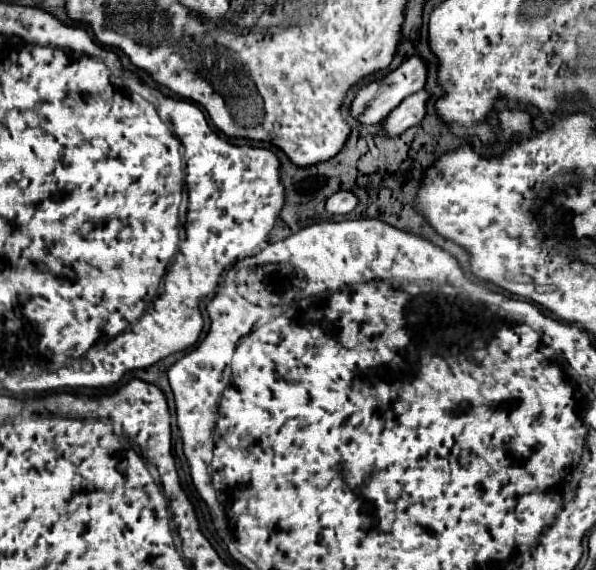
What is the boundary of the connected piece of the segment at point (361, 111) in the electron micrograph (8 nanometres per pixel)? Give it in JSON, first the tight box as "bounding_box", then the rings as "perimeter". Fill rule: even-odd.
{"bounding_box":[352,55,426,123],"perimeter":[[[412,55],[384,79],[386,87],[372,83],[360,89],[352,101],[352,115],[362,123],[380,123],[404,97],[424,89],[426,79],[426,61],[420,55]]]}

